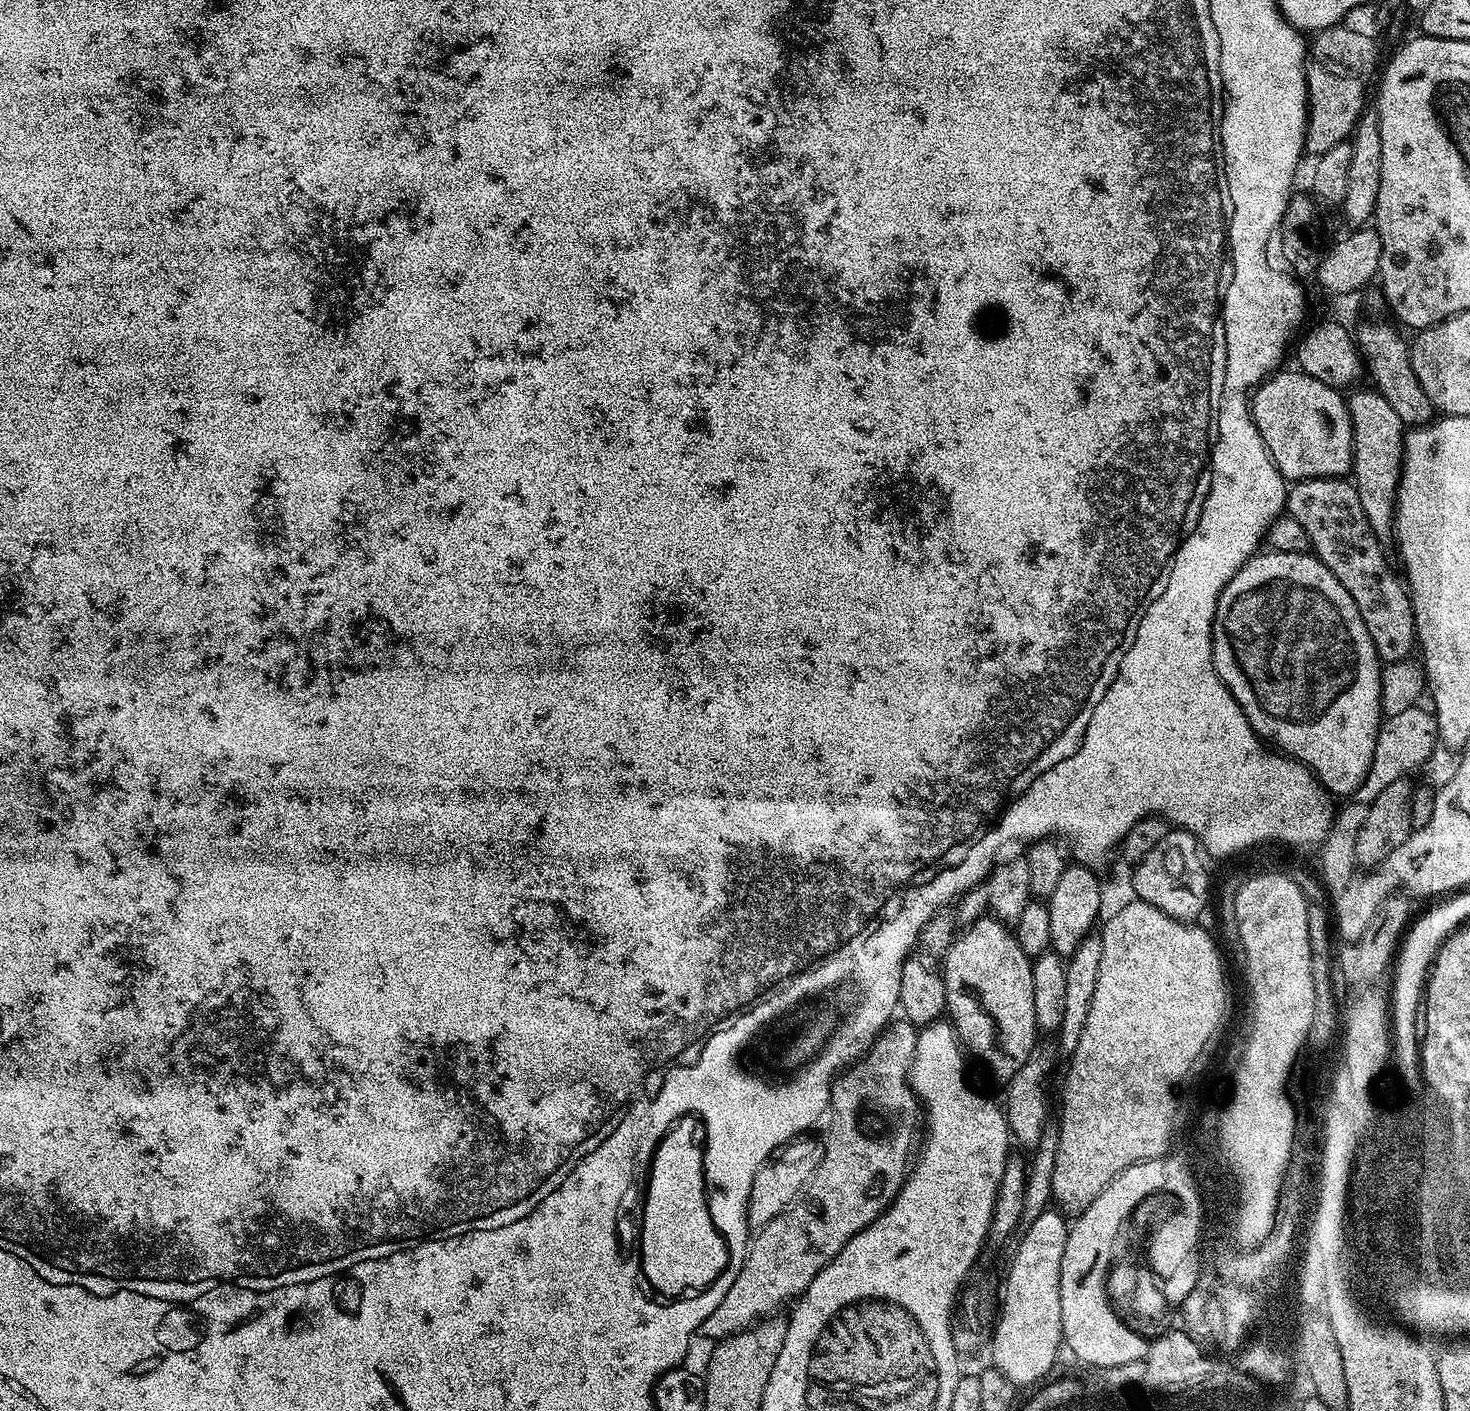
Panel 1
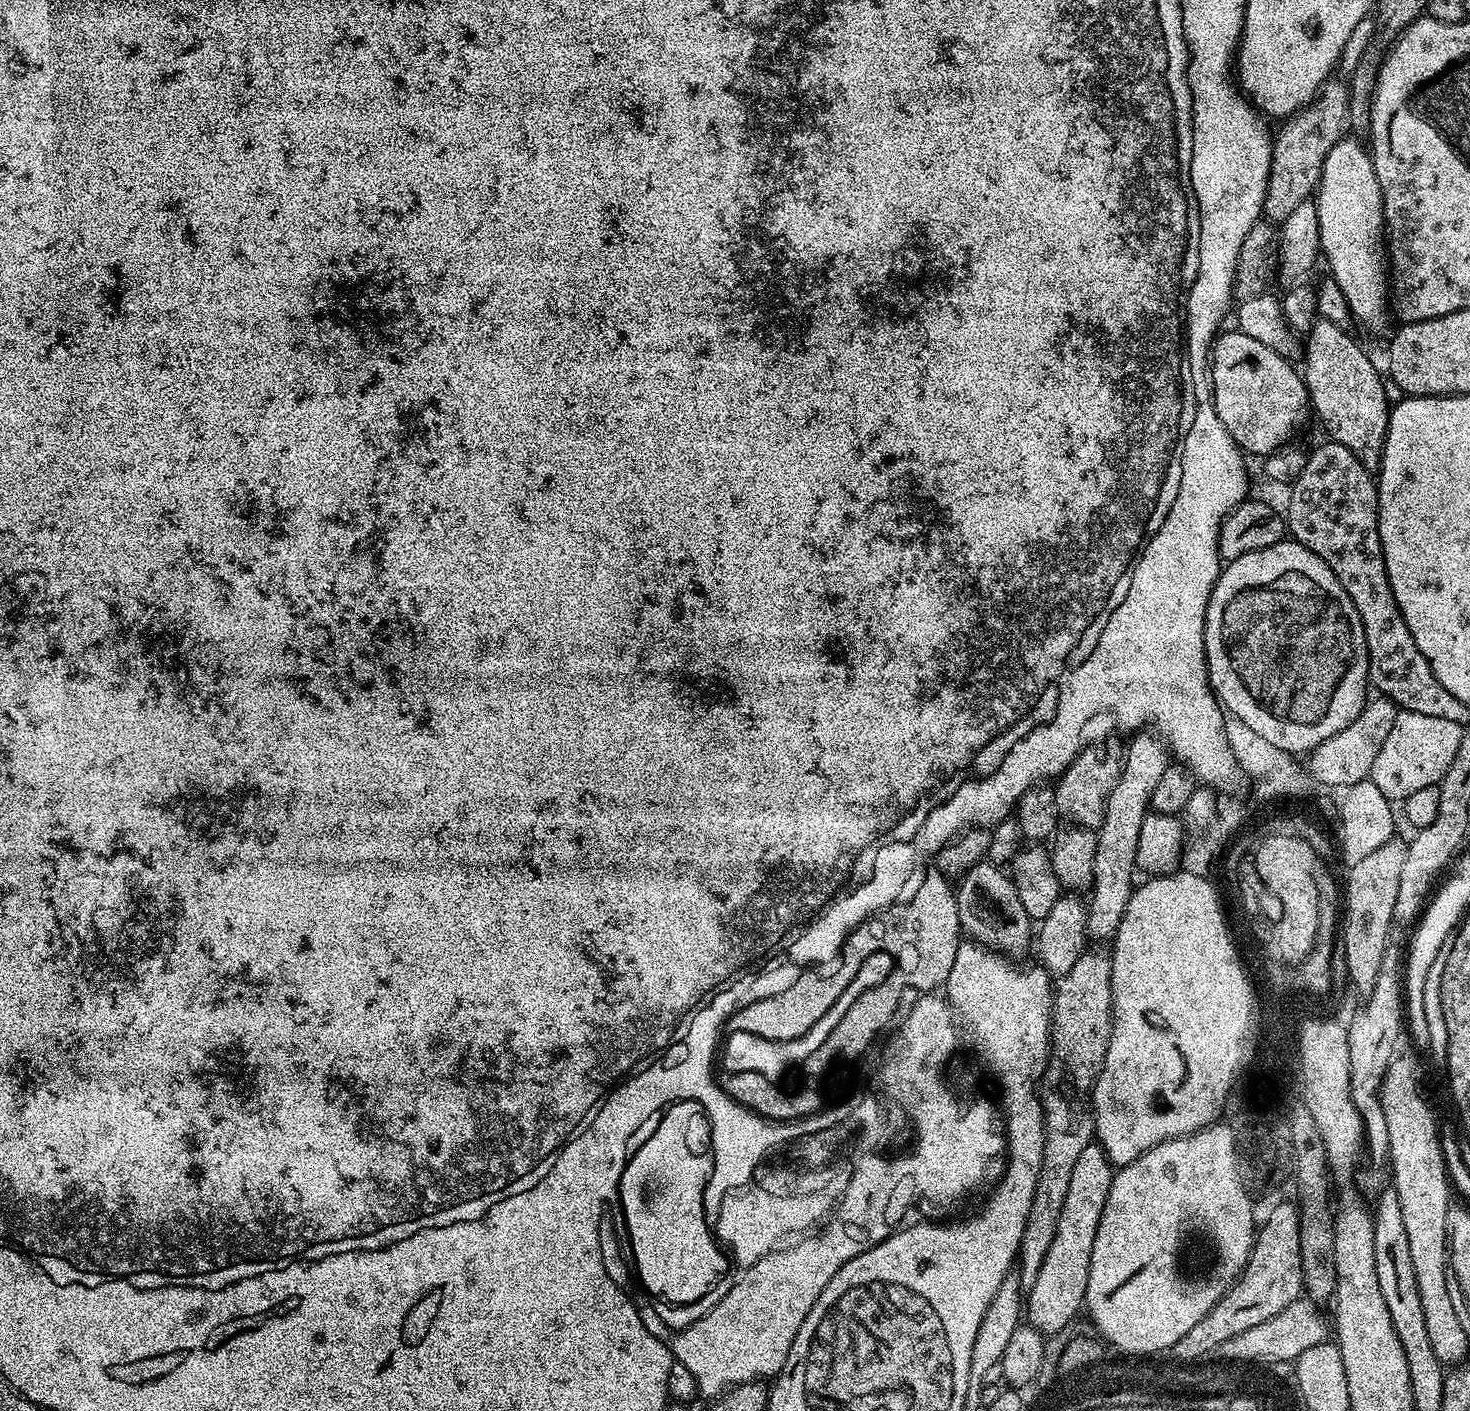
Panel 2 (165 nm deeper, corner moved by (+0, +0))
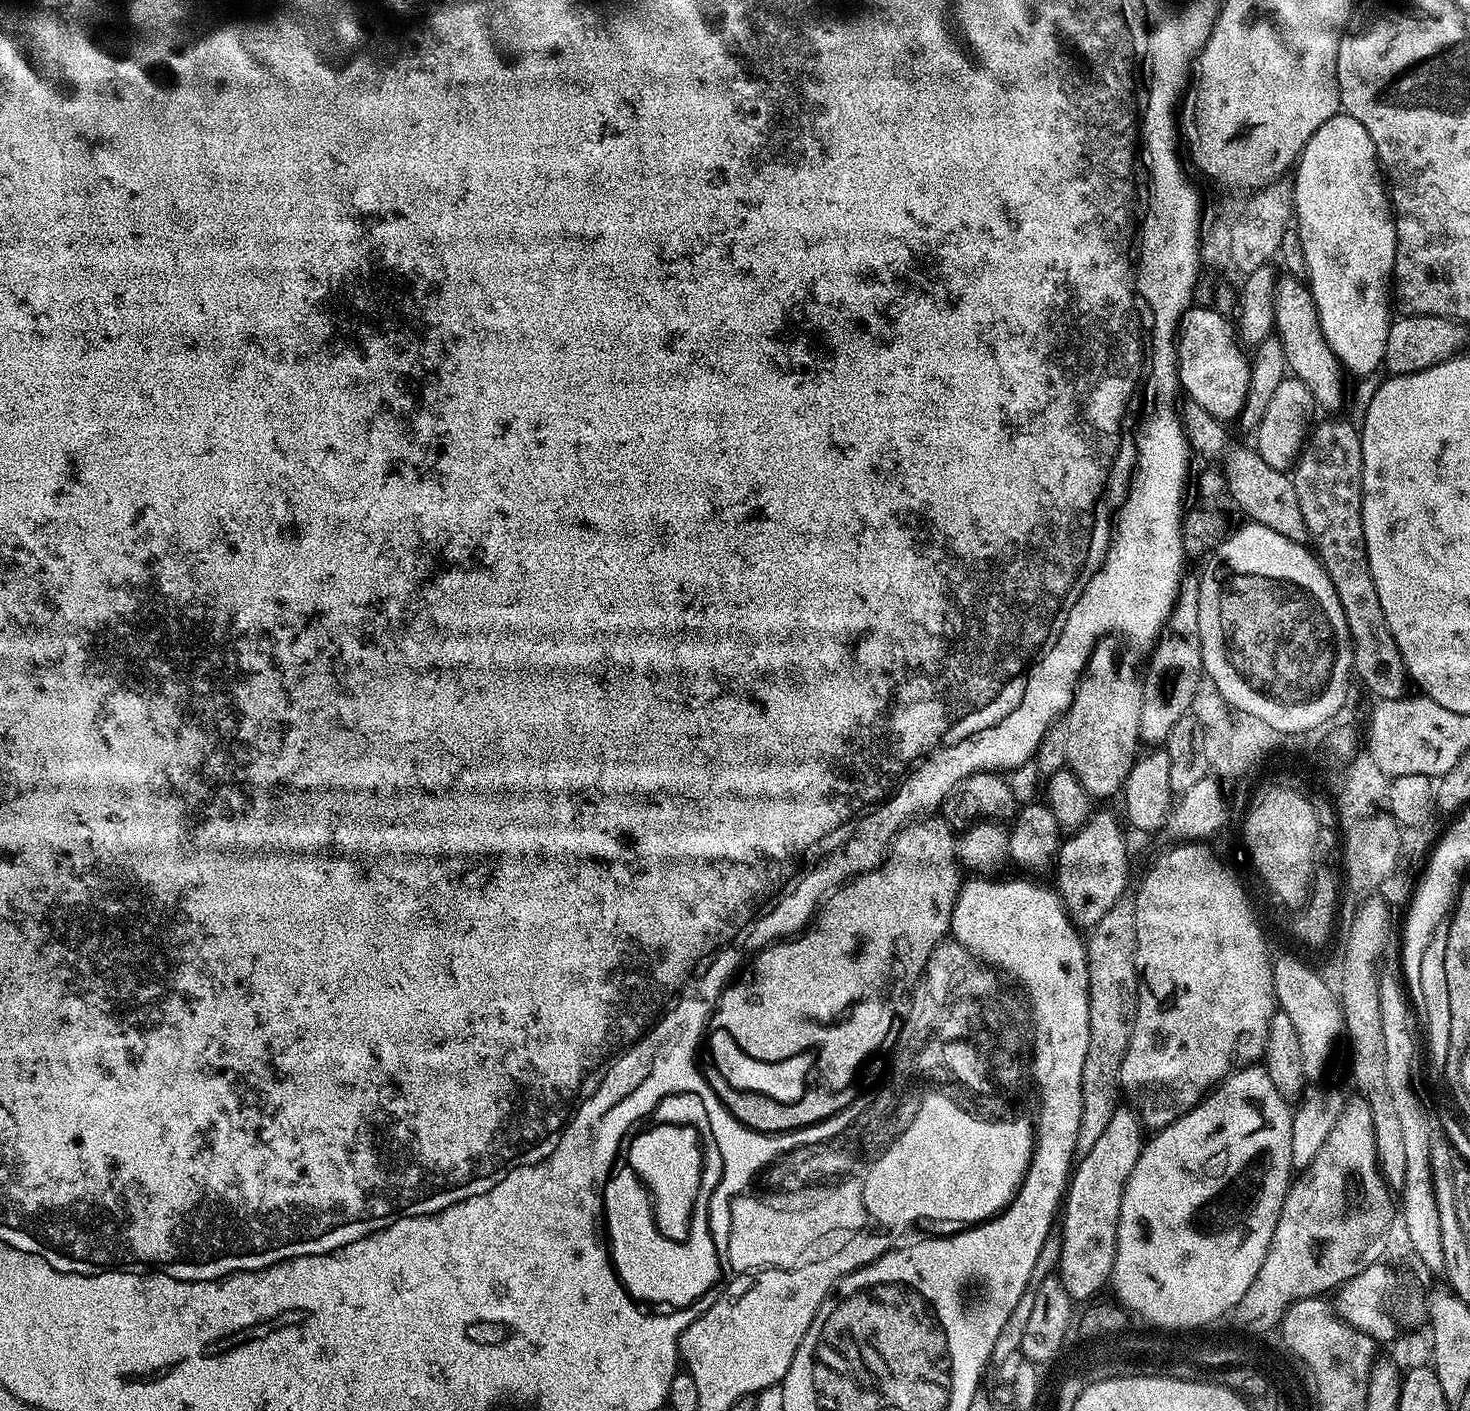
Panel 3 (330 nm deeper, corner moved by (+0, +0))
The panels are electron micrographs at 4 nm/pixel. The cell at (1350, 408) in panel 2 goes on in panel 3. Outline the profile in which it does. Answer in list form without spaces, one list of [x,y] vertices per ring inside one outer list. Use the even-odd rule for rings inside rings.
[[[1281,275],[1276,281],[1272,305],[1275,331],[1285,354],[1287,371],[1306,384],[1321,409],[1338,407],[1344,400],[1346,373],[1325,342],[1311,288],[1301,277]]]

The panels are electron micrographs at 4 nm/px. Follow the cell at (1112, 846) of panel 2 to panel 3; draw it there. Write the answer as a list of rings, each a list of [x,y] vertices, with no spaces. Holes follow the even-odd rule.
[[[1185,571],[1180,577],[1180,589],[1176,595],[1176,601],[1172,603],[1168,620],[1154,641],[1156,649],[1148,660],[1148,669],[1145,670],[1144,676],[1142,672],[1144,698],[1140,739],[1145,745],[1160,746],[1167,741],[1177,722],[1193,711],[1192,703],[1196,700],[1200,680],[1205,679],[1202,646],[1198,634],[1199,593],[1200,572]]]

